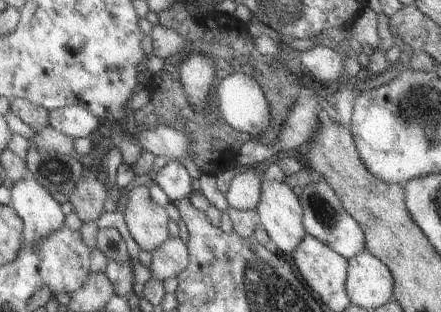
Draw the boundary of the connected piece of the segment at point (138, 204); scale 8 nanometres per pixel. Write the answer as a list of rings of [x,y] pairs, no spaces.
[[[135,182],[127,191],[124,219],[130,235],[141,250],[151,252],[170,237],[166,208],[156,205],[150,197],[151,183]]]

